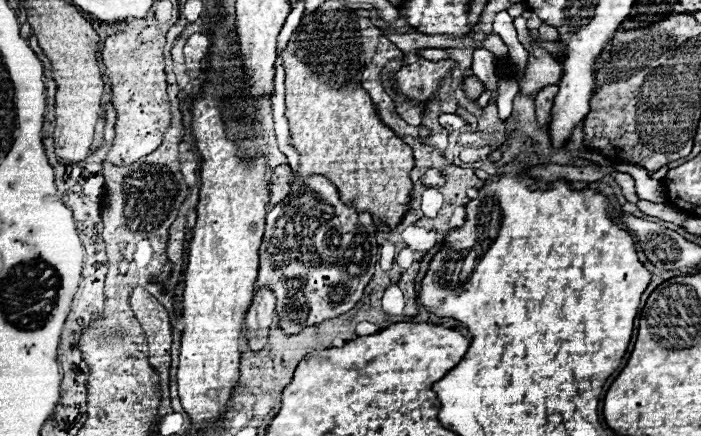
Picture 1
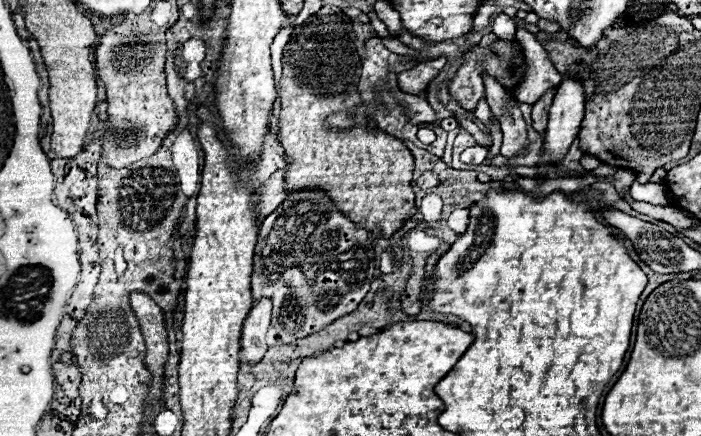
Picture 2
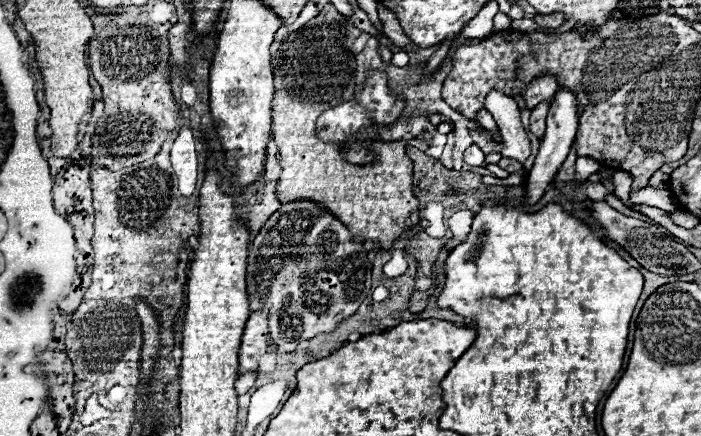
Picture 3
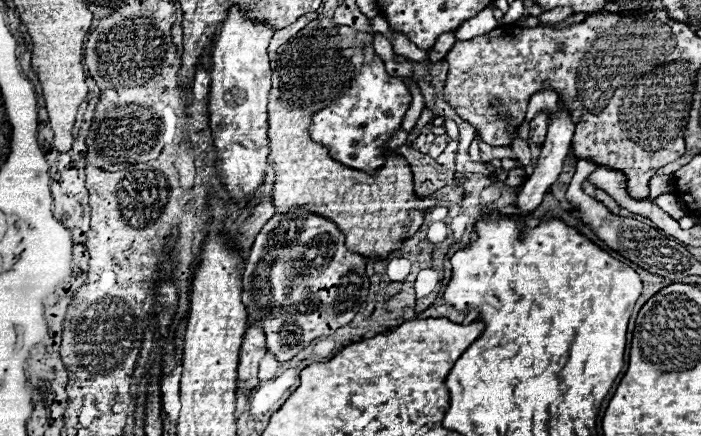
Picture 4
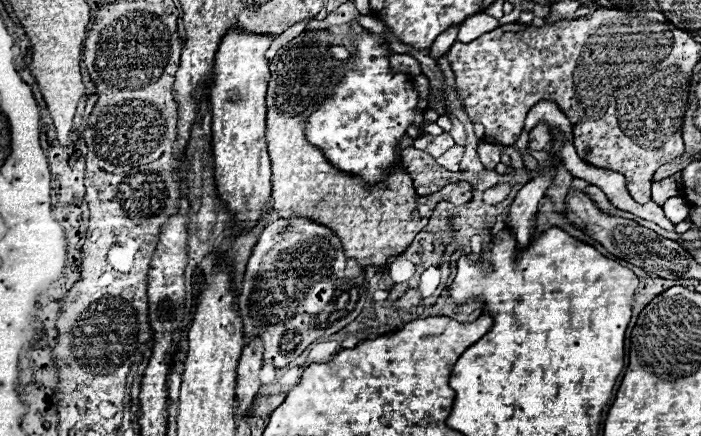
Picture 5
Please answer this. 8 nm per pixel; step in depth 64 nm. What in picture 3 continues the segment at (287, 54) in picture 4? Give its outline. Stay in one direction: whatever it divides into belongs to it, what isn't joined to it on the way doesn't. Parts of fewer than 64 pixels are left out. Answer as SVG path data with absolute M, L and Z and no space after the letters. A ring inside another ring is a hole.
M326 4L316 18L308 20L308 24L292 32L276 54L278 72L274 74L276 92L272 100L272 120L274 120L272 136L280 150L280 164L282 164L282 174L278 178L278 196L282 202L300 200L300 198L322 202L332 214L336 214L336 218L340 218L350 228L354 236L362 236L364 240L374 240L382 248L390 248L392 242L404 230L418 224L420 220L420 204L412 190L412 160L406 154L406 146L402 142L382 142L382 140L368 142L366 148L374 154L374 162L360 166L344 160L346 150L340 144L324 142L316 134L316 120L320 112L334 108L336 104L342 104L344 100L354 96L356 74L352 72L356 72L356 58L346 58L346 56L354 56L350 46L346 44L346 22L342 20L342 14L332 4Z

